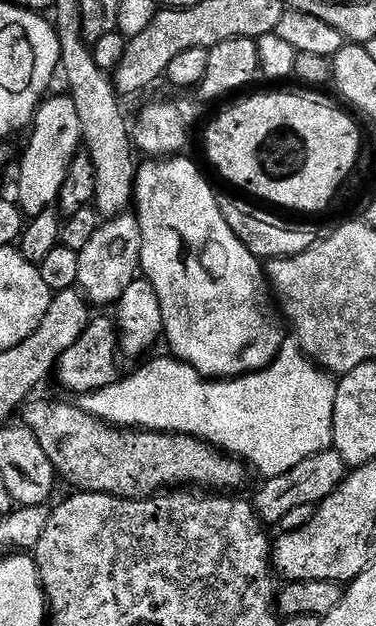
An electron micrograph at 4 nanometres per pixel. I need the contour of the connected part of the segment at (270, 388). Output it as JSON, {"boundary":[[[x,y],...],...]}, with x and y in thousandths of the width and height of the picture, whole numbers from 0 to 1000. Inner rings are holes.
{"boundary":[[[755,543],[753,559],[710,588],[612,605],[553,605],[495,577],[473,575],[455,567],[441,569],[375,585],[351,602],[330,601],[269,625],[229,629],[215,641],[221,655],[250,666],[266,666],[290,679],[532,698],[535,703],[577,712],[617,730],[633,730],[676,754],[681,749],[699,765],[758,759],[758,752],[790,746],[790,740],[883,716],[886,650],[896,609],[867,589],[848,588],[809,565],[795,556],[793,545]]]}

